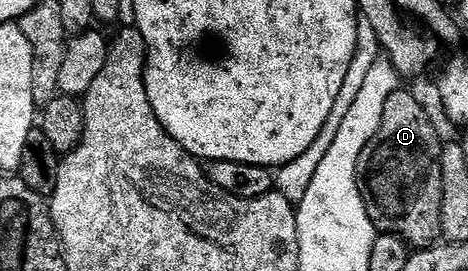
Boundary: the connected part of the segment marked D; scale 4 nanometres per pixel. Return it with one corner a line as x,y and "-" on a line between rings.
402,87
387,99
387,107
383,107
383,123
379,131
367,143
367,147
359,155
357,164
357,182
363,195
363,203
367,207
367,215
378,233
390,233
403,239
406,245
414,250
428,249
438,244
441,237
441,204
443,203
443,175
441,174
442,138
437,138
437,129
429,118
429,113
417,102
413,93

